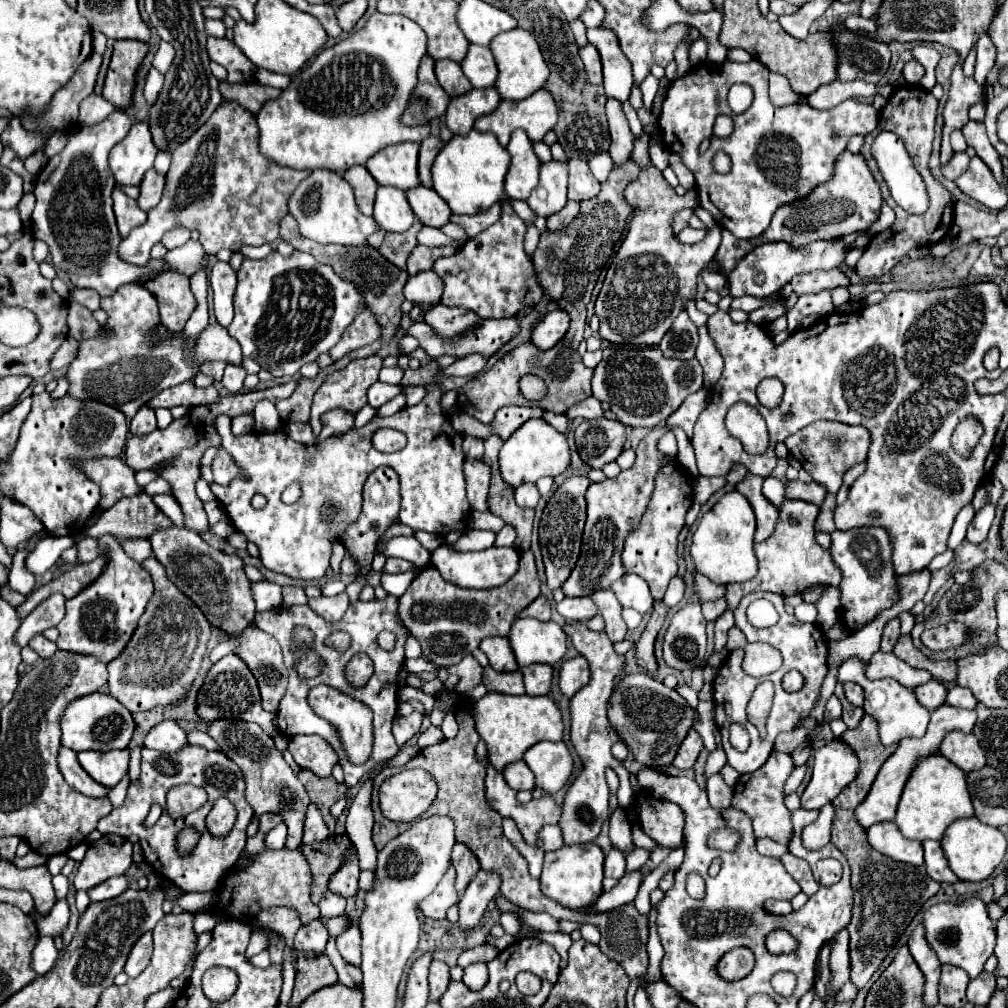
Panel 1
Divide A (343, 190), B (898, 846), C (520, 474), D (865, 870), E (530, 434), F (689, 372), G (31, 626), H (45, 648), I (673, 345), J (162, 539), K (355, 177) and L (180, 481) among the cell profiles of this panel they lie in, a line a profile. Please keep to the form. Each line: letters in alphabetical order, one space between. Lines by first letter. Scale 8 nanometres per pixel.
A
B
C E
D
F
G
H
I
J
K
L

